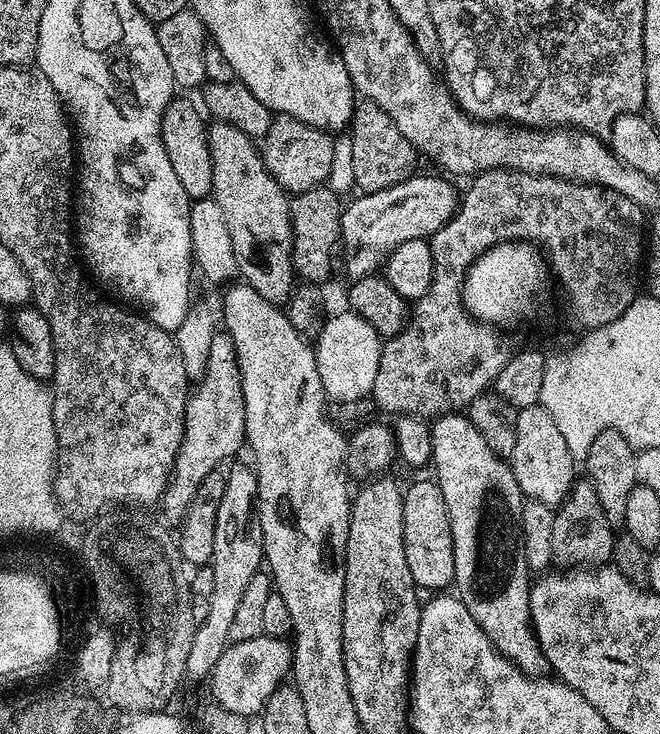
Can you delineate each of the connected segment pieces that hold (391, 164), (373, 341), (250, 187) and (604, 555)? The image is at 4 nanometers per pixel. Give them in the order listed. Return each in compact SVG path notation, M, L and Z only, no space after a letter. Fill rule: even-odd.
M361 99L352 109L352 123L346 129L348 156L352 159L352 180L361 193L386 190L413 175L418 153L412 144L394 126L390 114L374 102Z
M351 310L343 311L325 319L314 342L324 395L333 403L362 399L371 393L383 348L382 337L364 318L359 318Z
M221 120L209 123L207 129L212 167L211 199L218 202L226 217L239 279L258 290L271 304L283 305L294 287L289 197L266 170L253 137Z
M587 478L577 479L572 487L568 489L568 496L554 511L554 530L550 537L553 561L564 570L599 568L611 561L612 547L615 541L614 525L606 518L606 510L602 510L602 502L598 502L598 494L594 490L592 481Z

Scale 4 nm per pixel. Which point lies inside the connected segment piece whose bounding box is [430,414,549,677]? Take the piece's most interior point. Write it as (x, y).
(483, 498)

